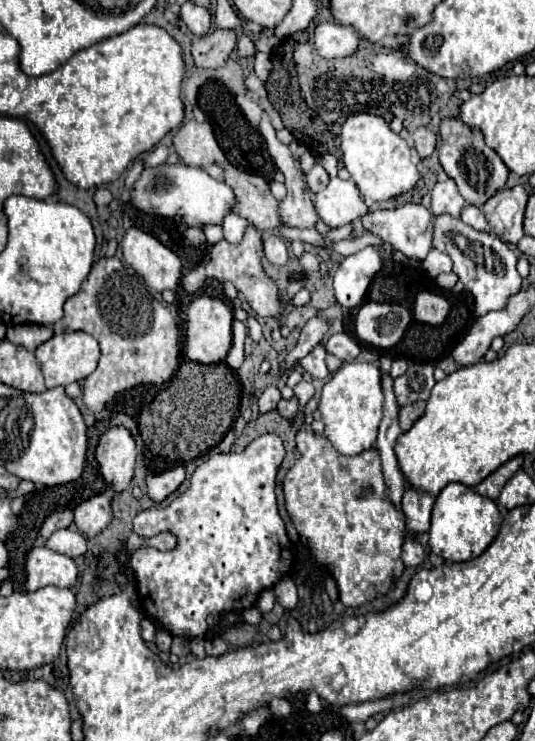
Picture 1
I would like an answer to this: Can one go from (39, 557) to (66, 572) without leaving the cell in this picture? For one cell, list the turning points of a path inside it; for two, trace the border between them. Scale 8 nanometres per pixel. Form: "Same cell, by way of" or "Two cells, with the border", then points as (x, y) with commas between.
Same cell, by way of (56, 559)

